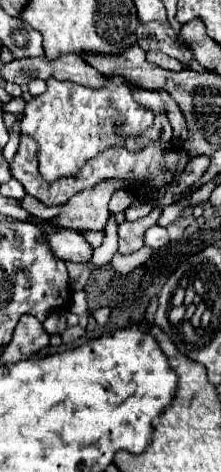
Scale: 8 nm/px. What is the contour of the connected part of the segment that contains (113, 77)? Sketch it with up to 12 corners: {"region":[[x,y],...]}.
{"region":[[47,79],[21,133],[57,181],[153,123],[133,85]]}

